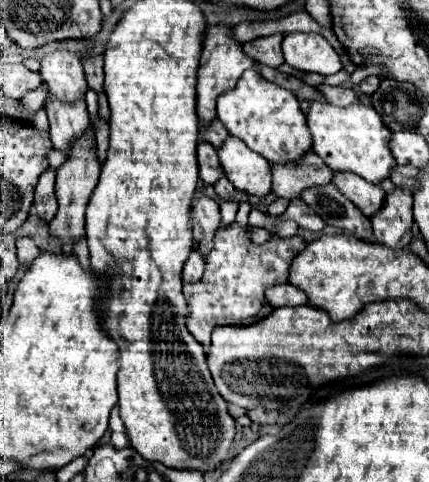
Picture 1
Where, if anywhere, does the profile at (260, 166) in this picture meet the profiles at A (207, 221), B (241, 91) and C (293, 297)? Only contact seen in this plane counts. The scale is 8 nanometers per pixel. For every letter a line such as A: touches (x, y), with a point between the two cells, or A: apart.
A: apart
B: touches (251, 149)
C: apart

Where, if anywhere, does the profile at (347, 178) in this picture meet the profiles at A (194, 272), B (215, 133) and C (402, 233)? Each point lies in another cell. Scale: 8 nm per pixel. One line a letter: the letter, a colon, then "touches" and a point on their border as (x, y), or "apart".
A: apart
B: apart
C: touches (380, 208)

